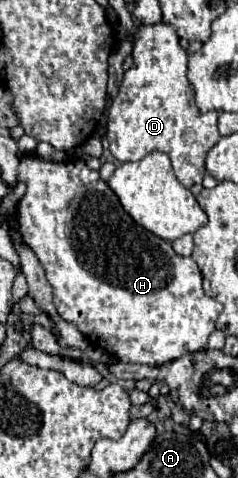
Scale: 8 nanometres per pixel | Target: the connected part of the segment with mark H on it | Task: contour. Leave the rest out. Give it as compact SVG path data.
M22 155L16 181L26 183L26 193L18 201L16 221L24 243L36 253L54 289L58 315L74 323L90 343L98 343L122 363L144 363L158 367L184 353L204 349L222 305L202 291L202 275L192 257L174 253L164 241L138 223L122 209L116 193L100 179L98 171L88 169L84 159L70 163L44 161L36 155Z

